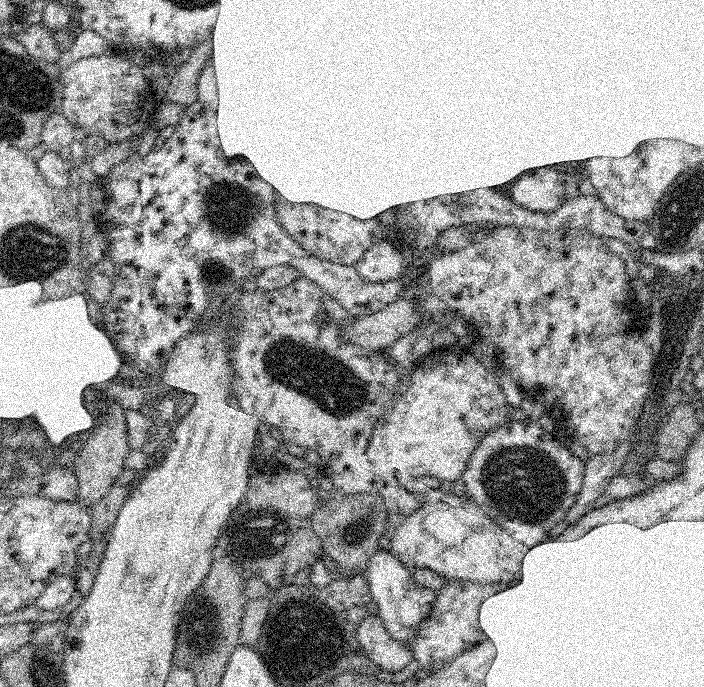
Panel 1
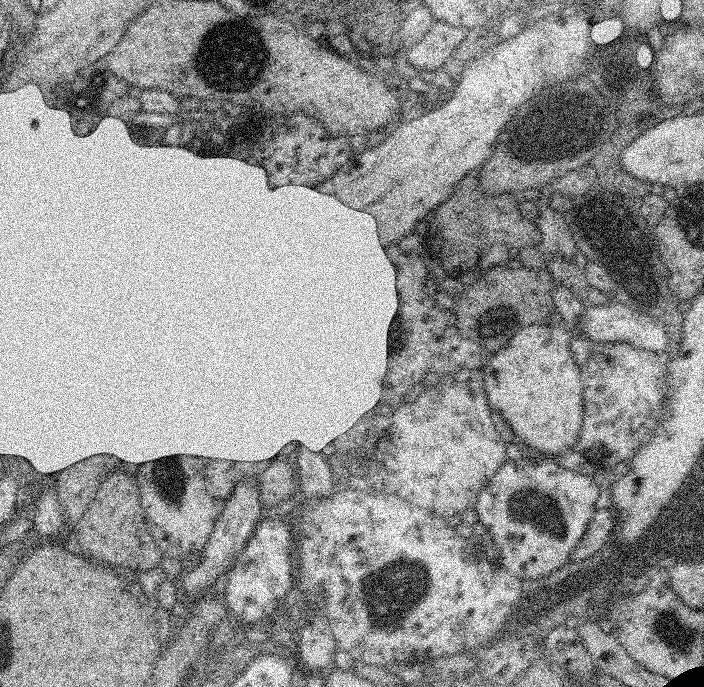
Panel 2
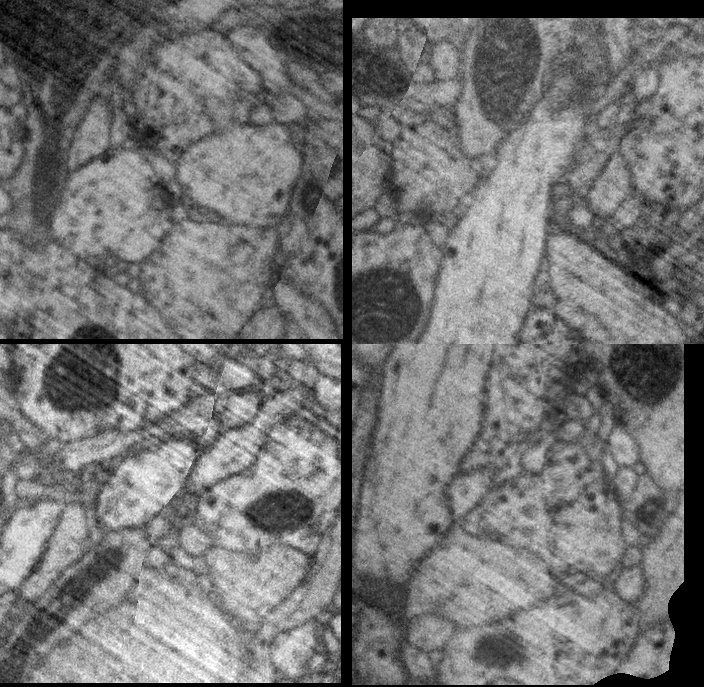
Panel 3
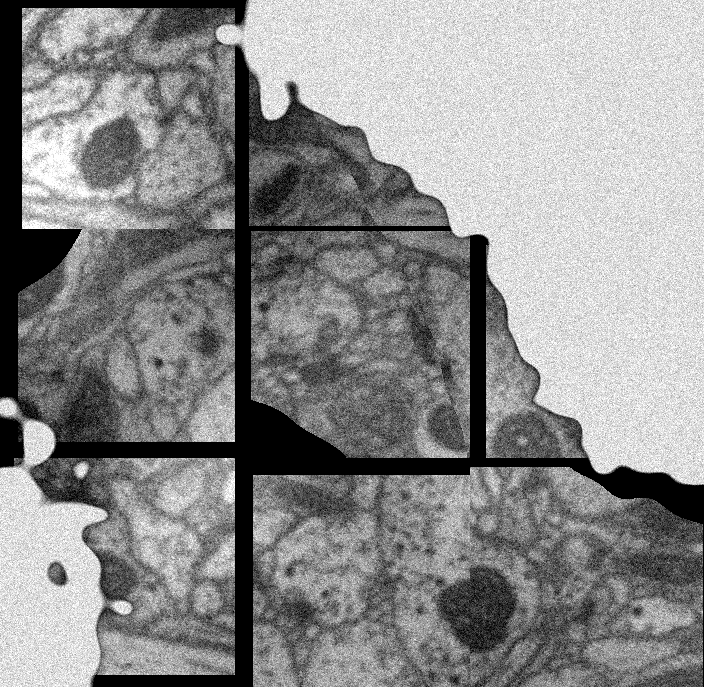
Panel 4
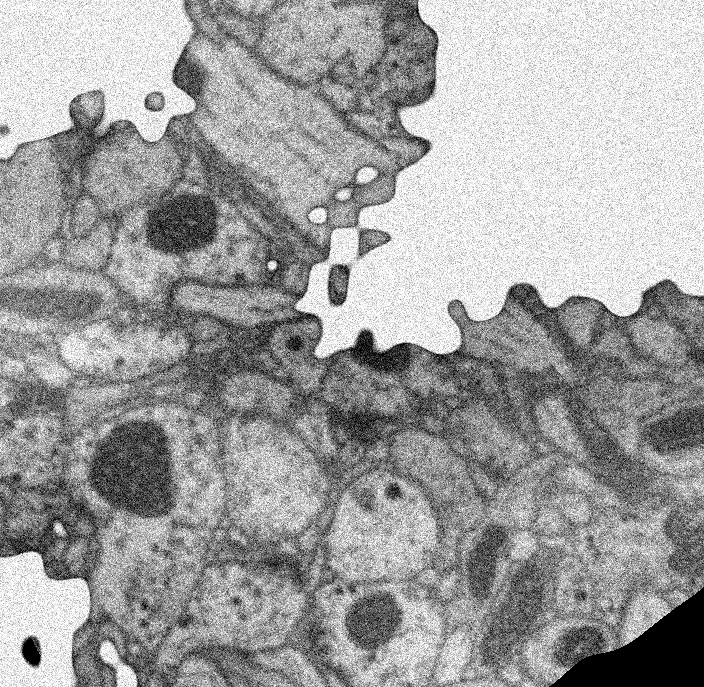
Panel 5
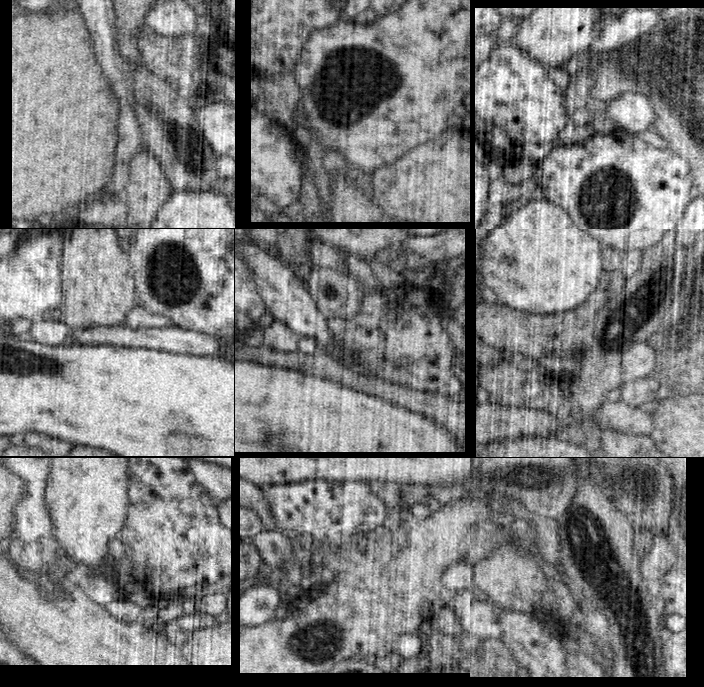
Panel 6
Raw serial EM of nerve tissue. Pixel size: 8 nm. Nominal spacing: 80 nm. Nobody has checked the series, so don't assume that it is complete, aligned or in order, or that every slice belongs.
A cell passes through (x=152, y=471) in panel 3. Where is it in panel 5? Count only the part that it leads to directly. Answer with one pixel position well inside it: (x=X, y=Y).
(x=137, y=351)

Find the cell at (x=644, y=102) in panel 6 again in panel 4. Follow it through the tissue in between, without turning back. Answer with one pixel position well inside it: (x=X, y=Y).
(x=262, y=527)

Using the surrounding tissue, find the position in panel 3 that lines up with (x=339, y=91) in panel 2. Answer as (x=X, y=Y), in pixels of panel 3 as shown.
(x=599, y=297)

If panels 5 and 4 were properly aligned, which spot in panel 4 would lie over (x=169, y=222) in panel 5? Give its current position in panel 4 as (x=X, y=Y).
(x=117, y=148)

